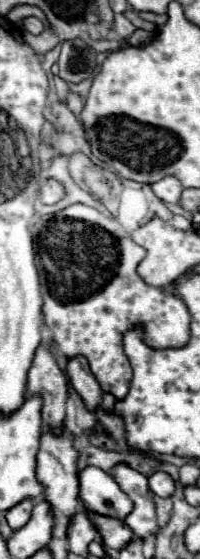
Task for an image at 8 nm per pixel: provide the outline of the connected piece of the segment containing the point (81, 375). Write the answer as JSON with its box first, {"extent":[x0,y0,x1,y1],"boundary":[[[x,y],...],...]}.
{"extent":[67,355,101,409],"boundary":[[[83,355],[71,357],[67,361],[67,377],[71,381],[71,385],[75,387],[75,391],[83,397],[85,405],[89,409],[97,409],[101,405],[101,387],[95,379],[95,375],[89,369],[89,363]]]}

